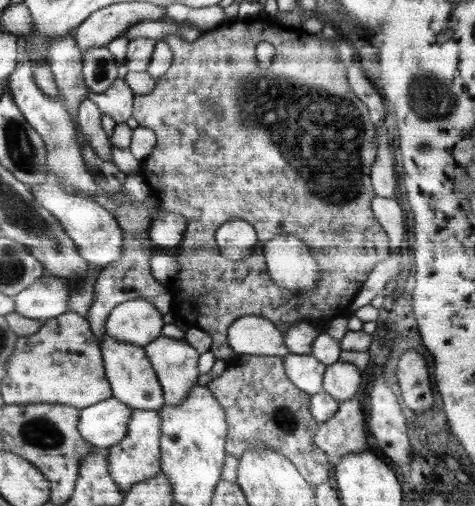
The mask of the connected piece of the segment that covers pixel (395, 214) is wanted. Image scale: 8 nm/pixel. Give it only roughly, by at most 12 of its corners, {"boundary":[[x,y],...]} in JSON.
{"boundary":[[374,196],[374,217],[398,249],[404,235],[402,209],[394,199]]}

